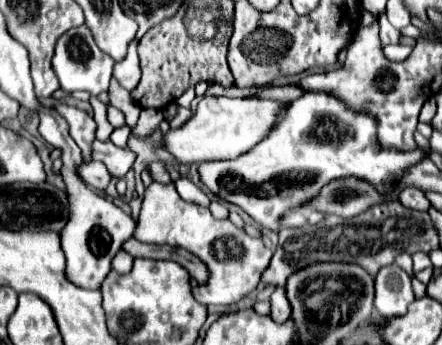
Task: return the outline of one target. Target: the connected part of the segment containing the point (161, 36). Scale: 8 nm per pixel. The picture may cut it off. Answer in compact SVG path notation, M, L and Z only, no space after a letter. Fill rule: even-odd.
M180 15L170 17L168 21L152 27L140 41L138 53L142 79L132 91L132 99L140 107L162 109L176 101L188 87L194 87L198 81L220 83L220 79L224 79L224 71L228 71L226 49L228 47L224 47L224 51L216 51L216 39L192 43L192 39L188 39L188 27L180 25Z

